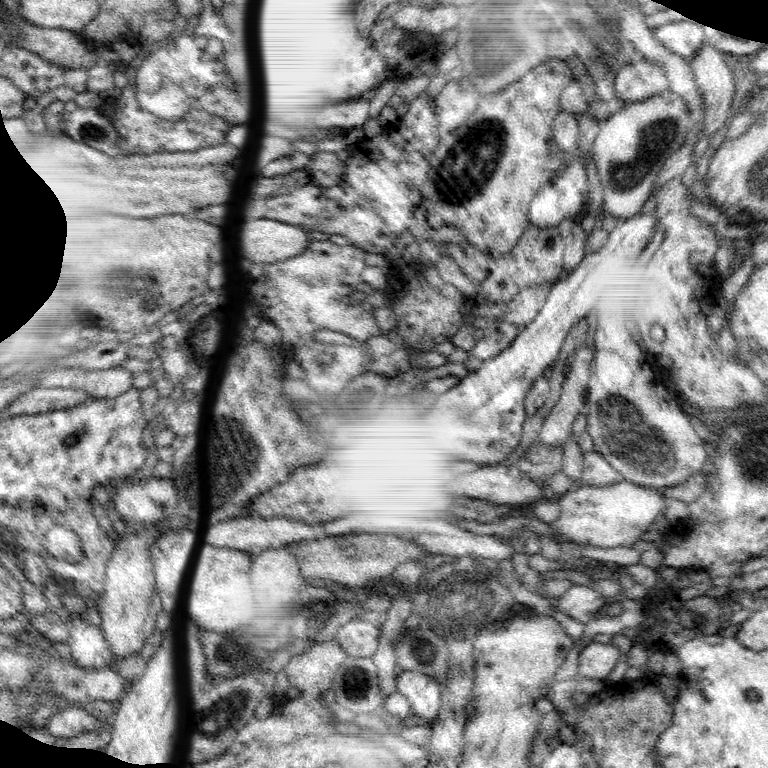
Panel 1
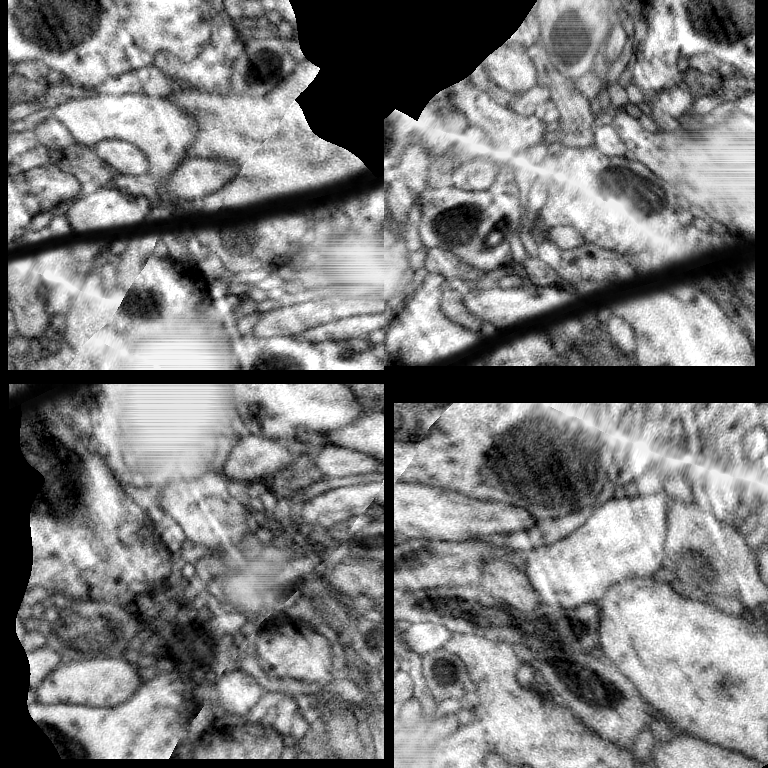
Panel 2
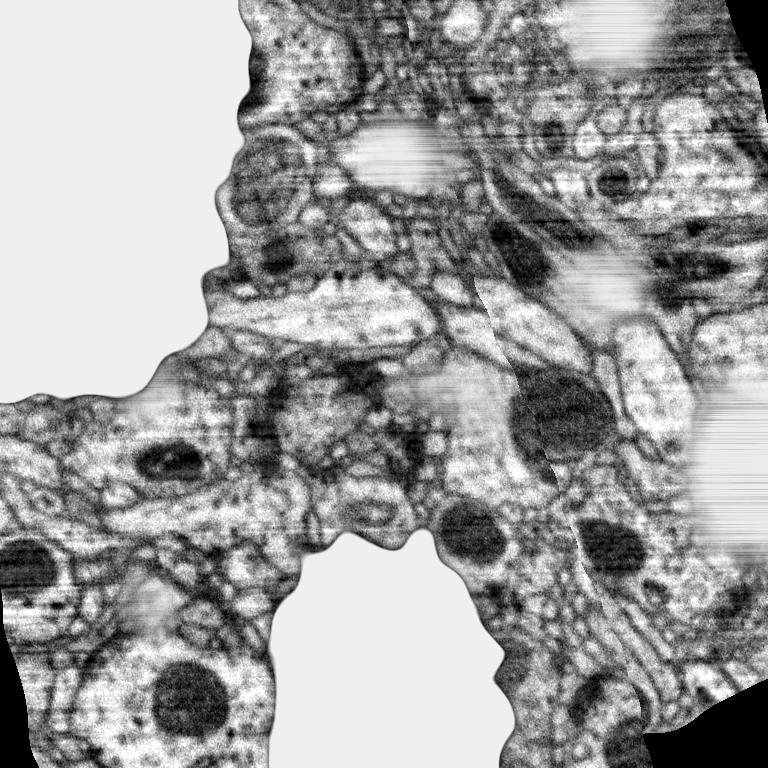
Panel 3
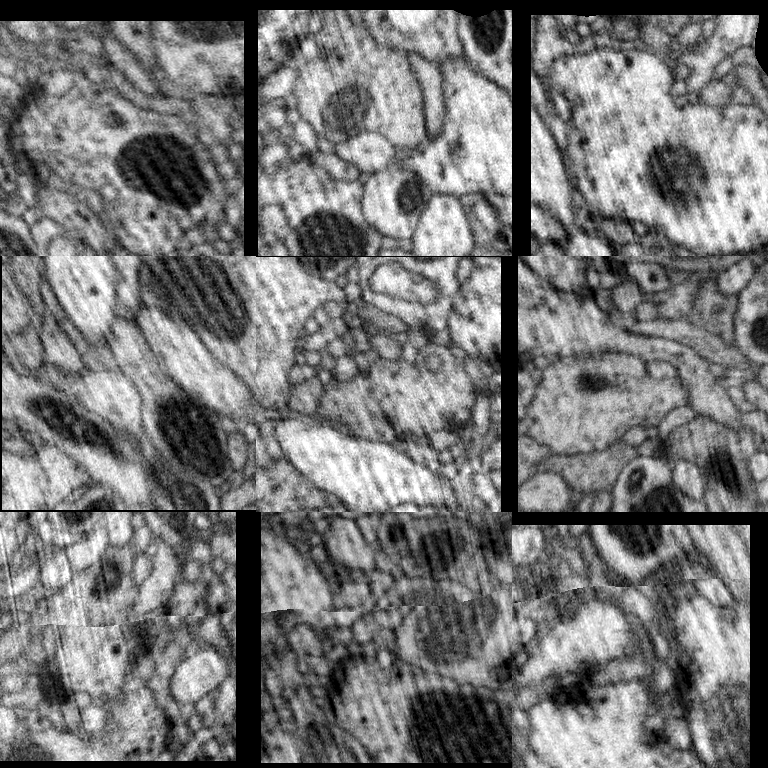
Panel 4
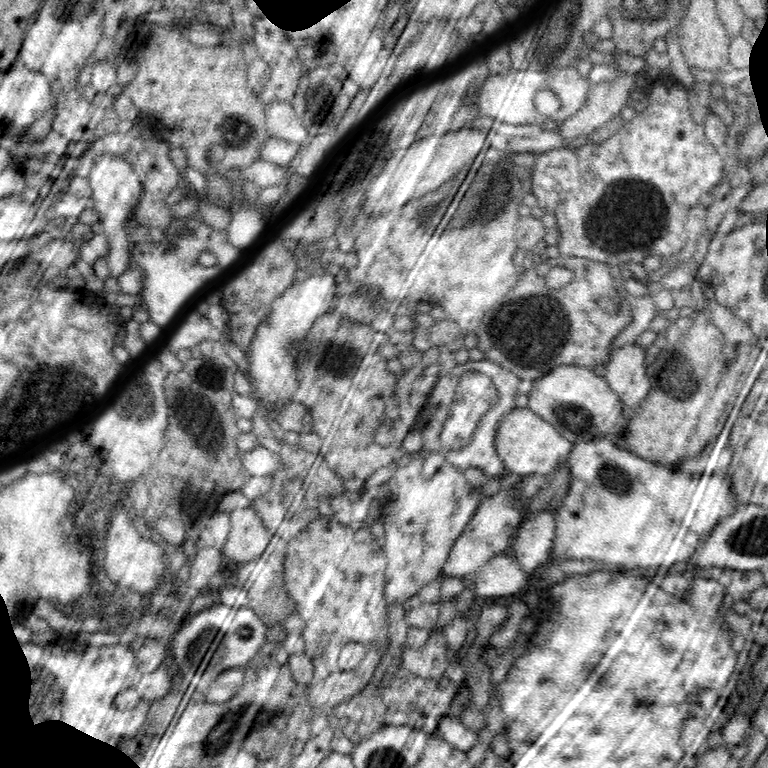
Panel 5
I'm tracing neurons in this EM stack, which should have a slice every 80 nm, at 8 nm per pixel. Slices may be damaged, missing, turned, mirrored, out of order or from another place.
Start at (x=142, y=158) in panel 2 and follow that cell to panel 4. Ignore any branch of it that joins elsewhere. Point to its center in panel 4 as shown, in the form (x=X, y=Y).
(x=543, y=226)

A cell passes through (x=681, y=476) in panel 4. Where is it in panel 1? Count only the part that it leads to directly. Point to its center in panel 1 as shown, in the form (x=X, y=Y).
(x=640, y=79)

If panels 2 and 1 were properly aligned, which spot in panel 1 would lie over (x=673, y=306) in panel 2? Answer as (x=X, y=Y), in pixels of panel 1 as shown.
(x=477, y=394)

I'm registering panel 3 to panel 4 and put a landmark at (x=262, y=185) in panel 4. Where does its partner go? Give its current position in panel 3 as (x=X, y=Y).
(x=552, y=578)

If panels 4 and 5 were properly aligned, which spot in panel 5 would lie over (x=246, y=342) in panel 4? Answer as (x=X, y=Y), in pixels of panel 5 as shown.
(x=416, y=240)

